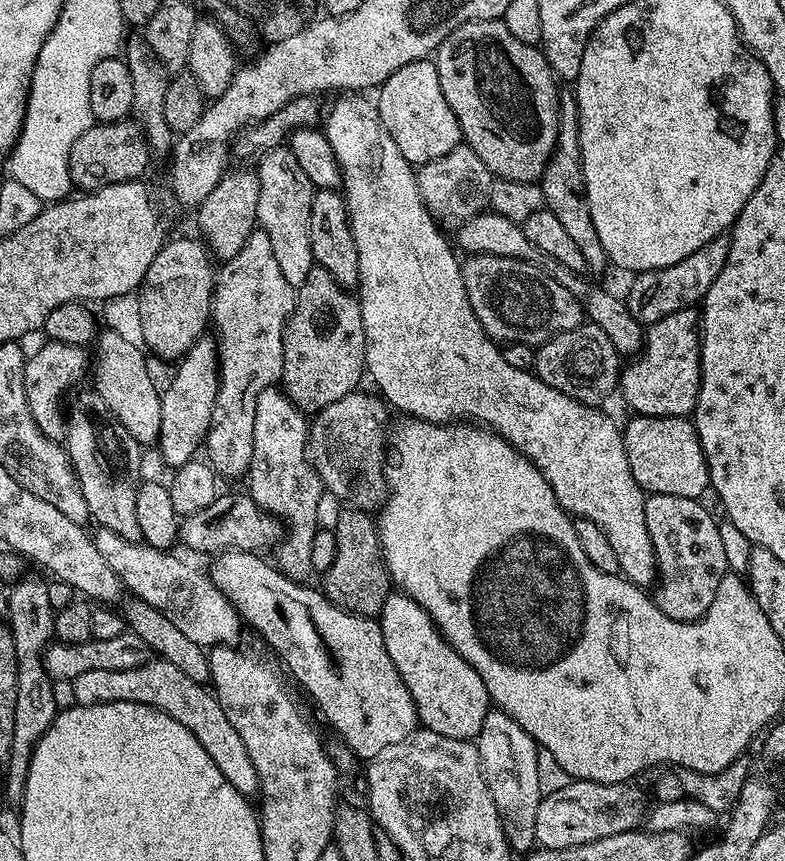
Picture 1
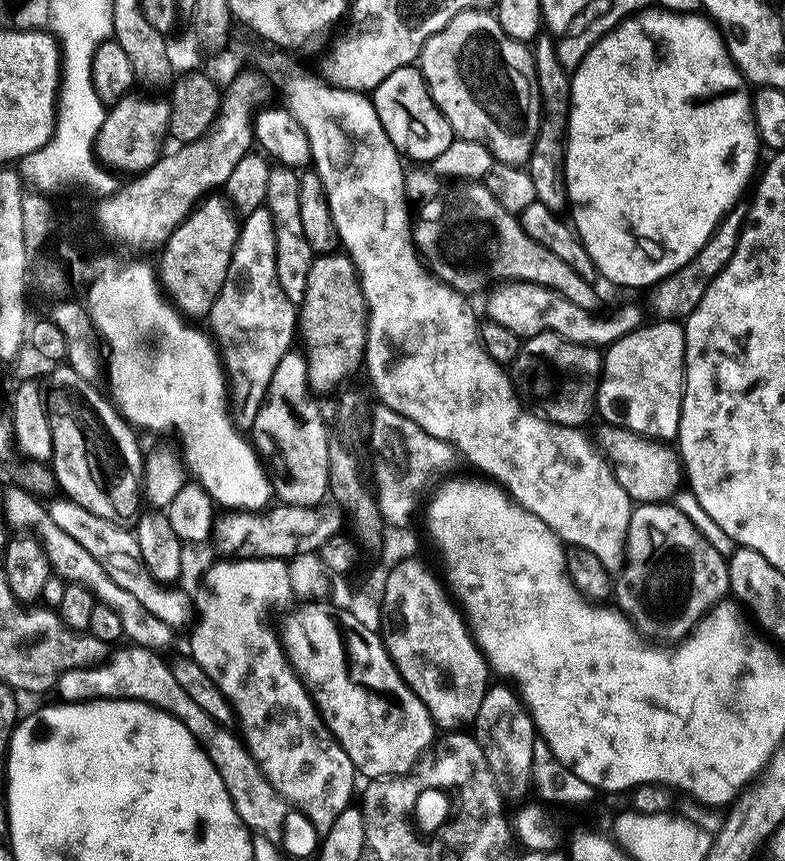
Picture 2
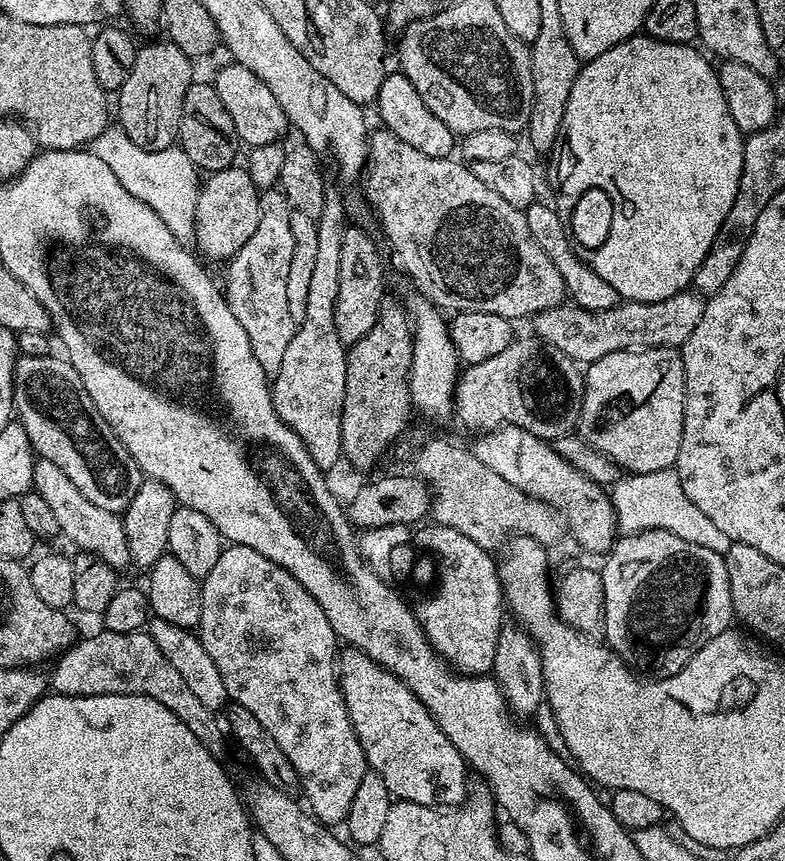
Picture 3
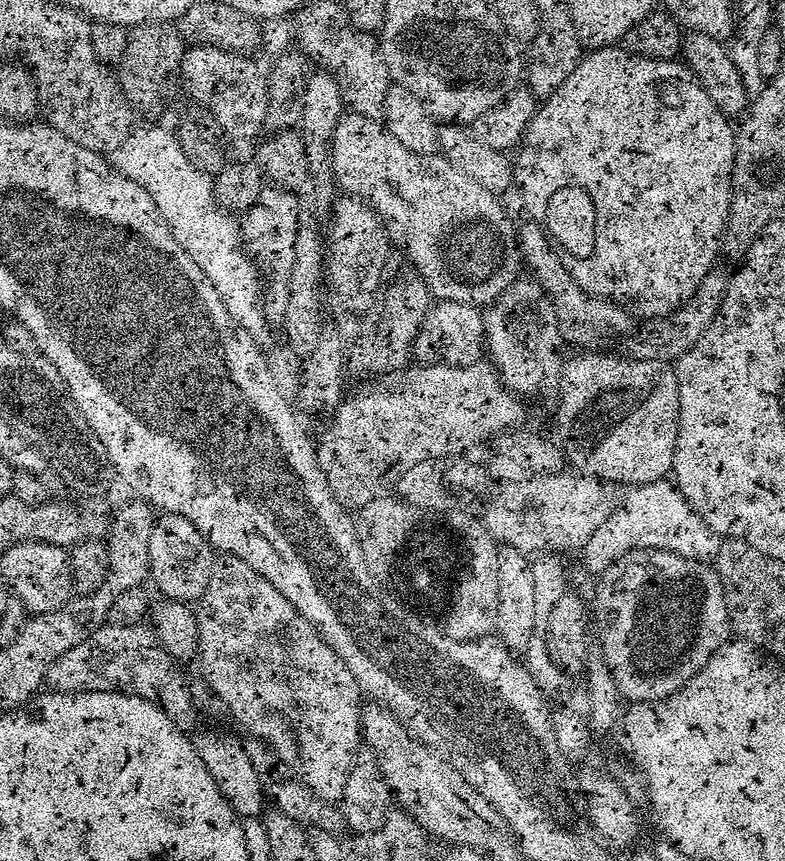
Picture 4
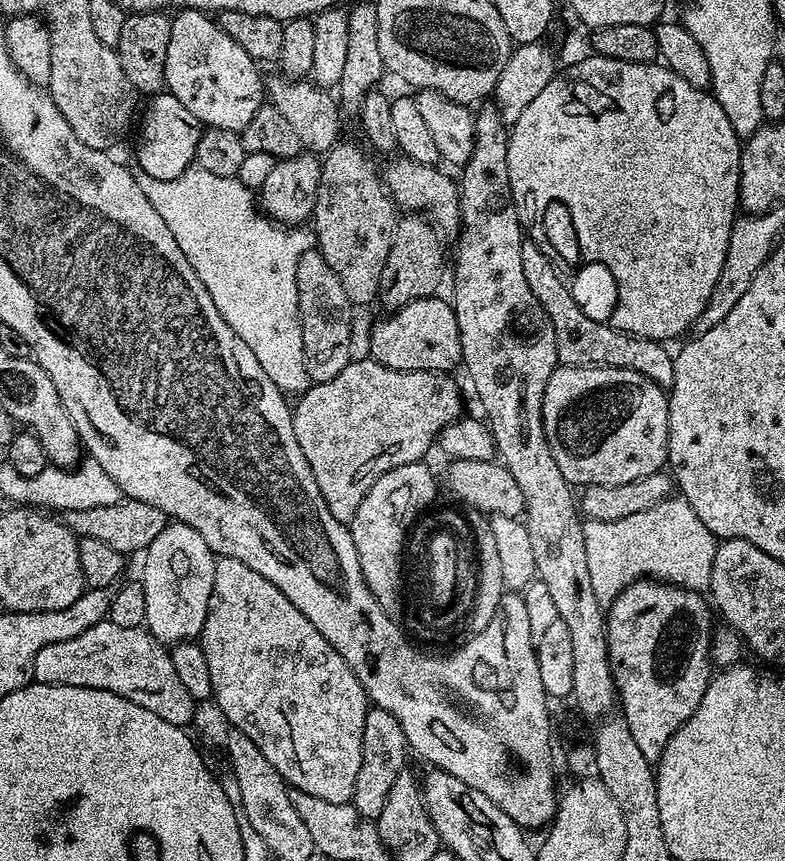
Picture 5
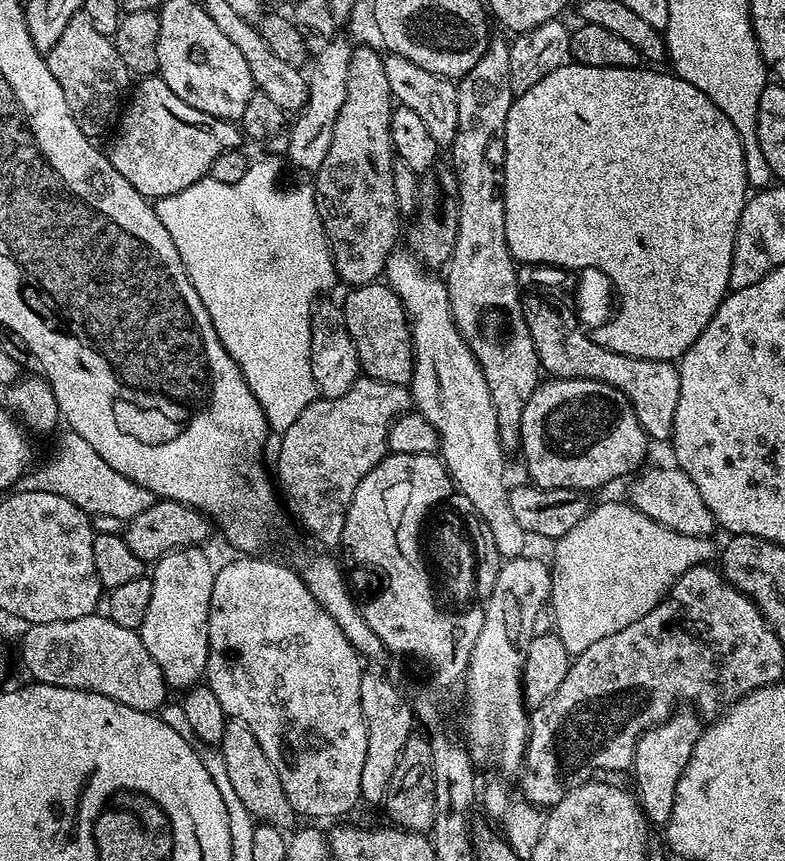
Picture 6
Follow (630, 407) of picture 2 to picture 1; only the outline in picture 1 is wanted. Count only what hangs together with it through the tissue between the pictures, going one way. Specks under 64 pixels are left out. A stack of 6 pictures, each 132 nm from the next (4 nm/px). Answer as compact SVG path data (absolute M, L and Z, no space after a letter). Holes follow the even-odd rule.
M695 307L683 308L658 322L647 325L644 346L631 362L623 365L618 381L618 392L633 408L637 416L691 417L696 411L700 389L700 318Z

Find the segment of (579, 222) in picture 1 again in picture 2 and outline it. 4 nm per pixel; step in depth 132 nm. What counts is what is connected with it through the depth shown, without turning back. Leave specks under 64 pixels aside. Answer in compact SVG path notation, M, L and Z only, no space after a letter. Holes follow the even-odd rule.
M541 34L532 48L536 63L536 81L540 91L540 125L534 142L532 156L526 165L530 178L534 178L536 200L550 211L560 214L569 207L568 190L564 187L564 150L568 139L568 115L572 109L572 78L569 69L558 62L553 37Z

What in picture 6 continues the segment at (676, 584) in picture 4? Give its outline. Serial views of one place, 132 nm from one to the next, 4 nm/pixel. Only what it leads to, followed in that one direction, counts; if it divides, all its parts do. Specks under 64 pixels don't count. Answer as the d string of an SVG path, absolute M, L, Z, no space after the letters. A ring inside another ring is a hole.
M684 706L673 712L664 723L642 734L632 759L631 771L636 772L634 792L649 825L667 825L674 810L674 794L678 790L678 778L682 778L682 770L686 770L690 762L690 754L698 742L701 731L701 717L691 707Z

